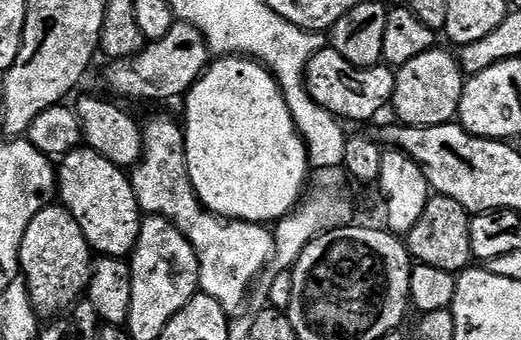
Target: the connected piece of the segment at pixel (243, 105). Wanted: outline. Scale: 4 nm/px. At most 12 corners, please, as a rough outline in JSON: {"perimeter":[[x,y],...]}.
{"perimeter":[[217,57],[182,105],[210,213],[275,224],[308,150],[267,66]]}

